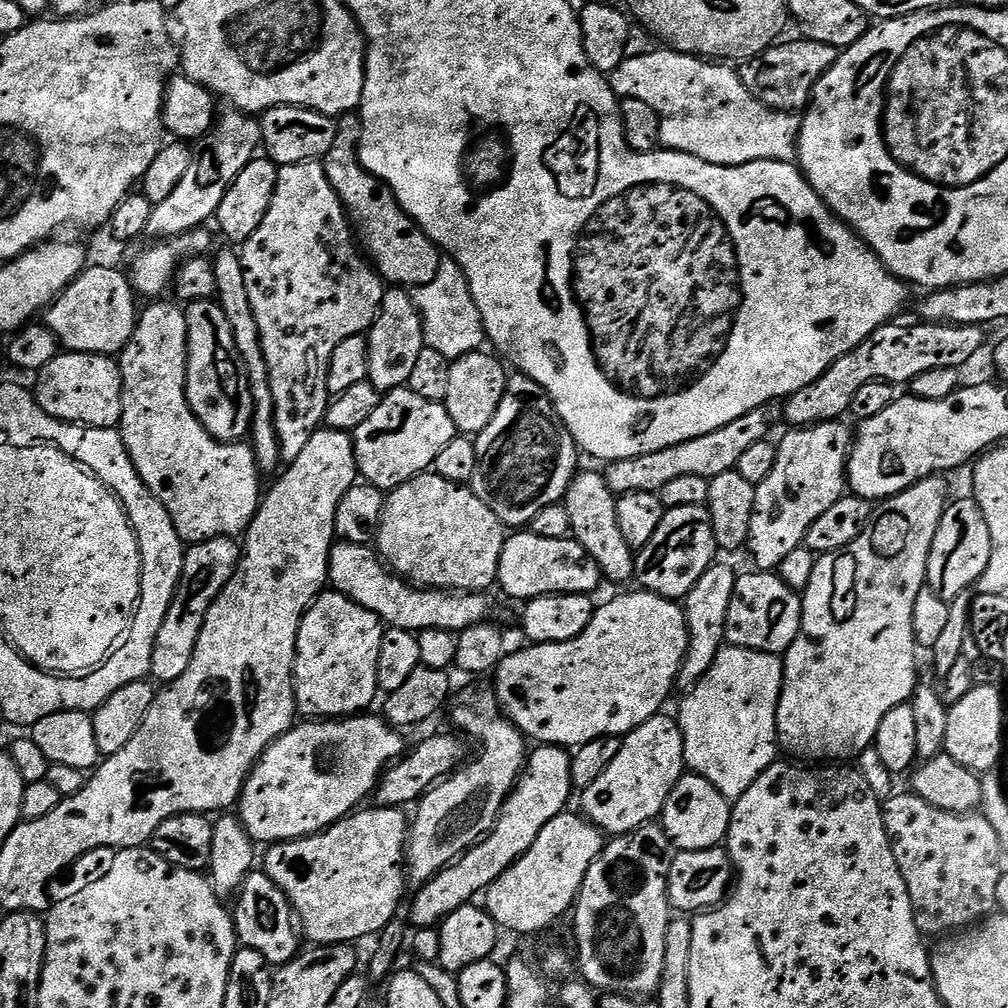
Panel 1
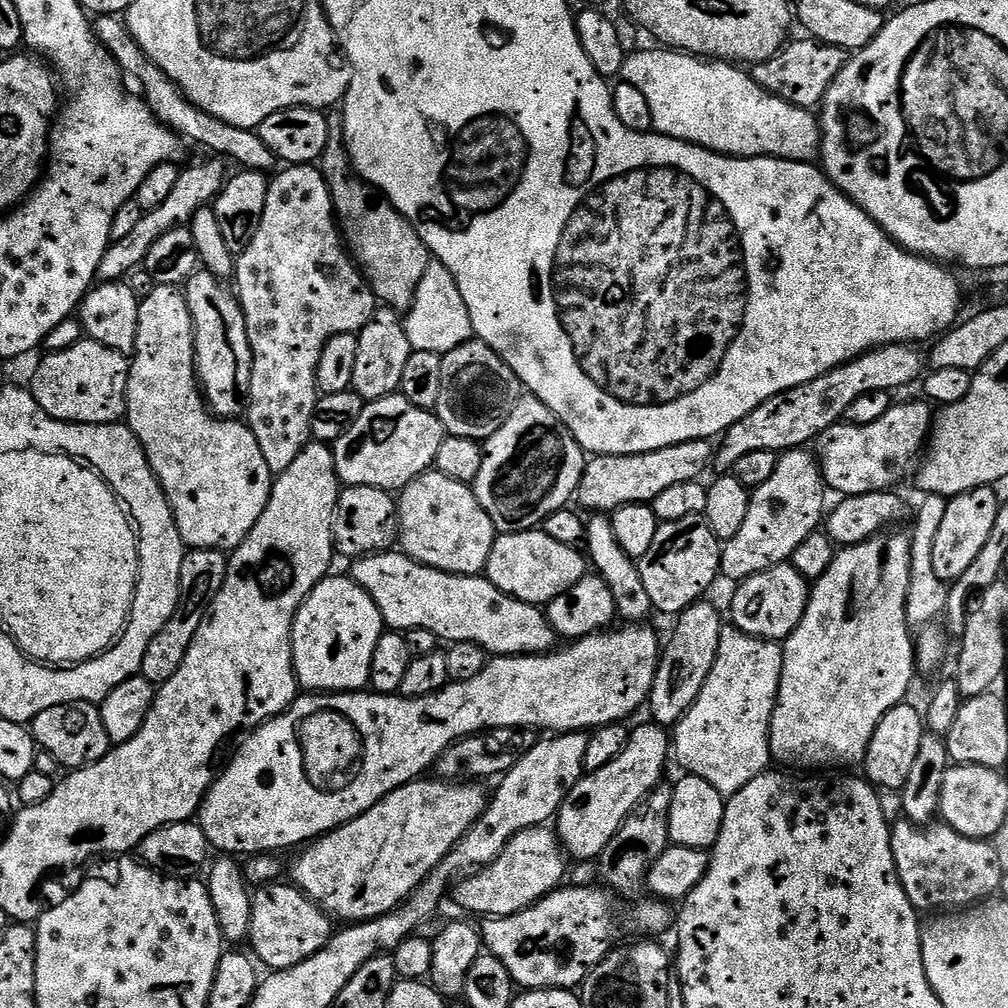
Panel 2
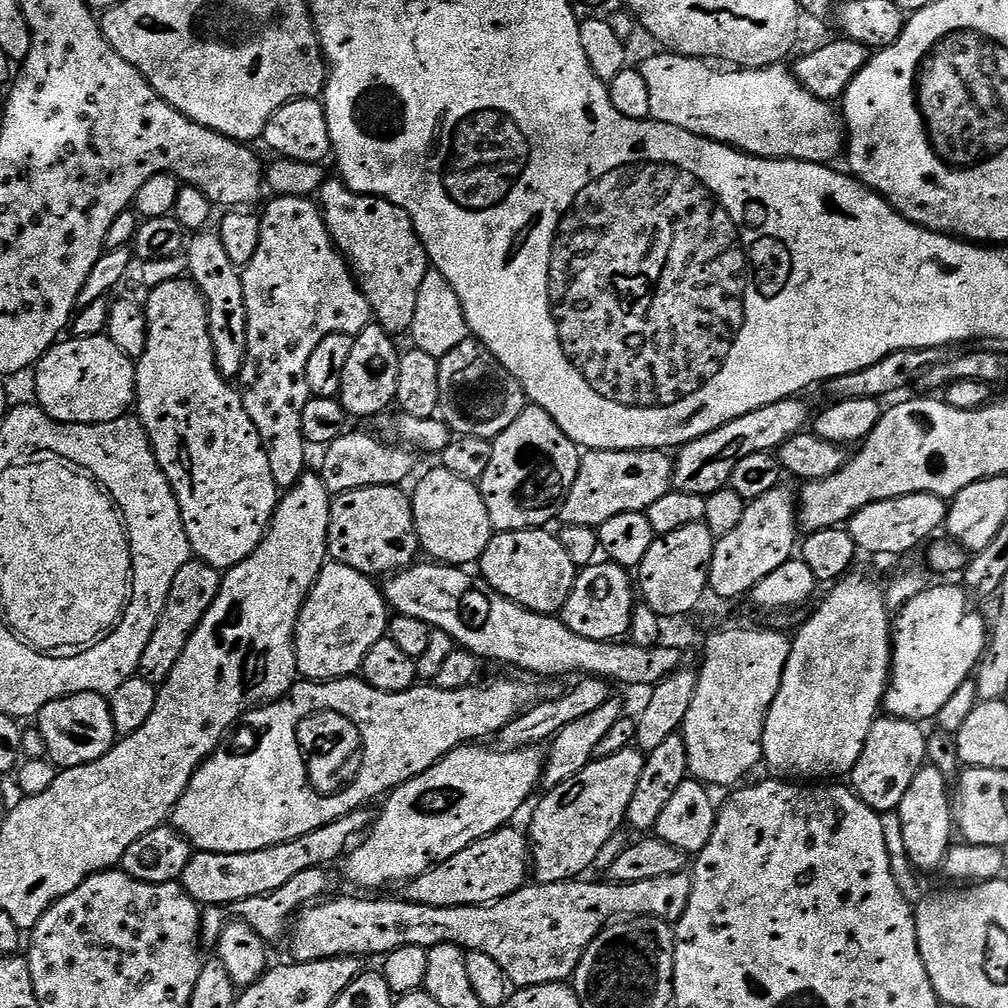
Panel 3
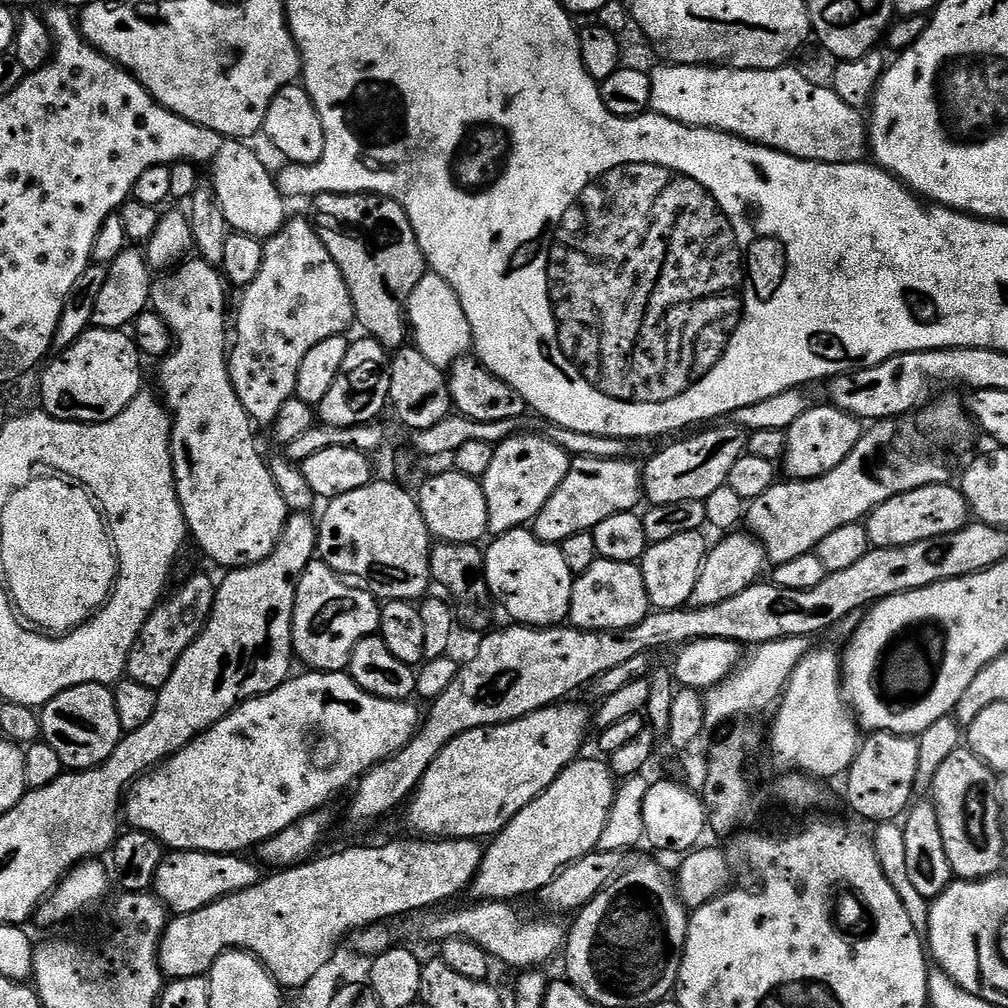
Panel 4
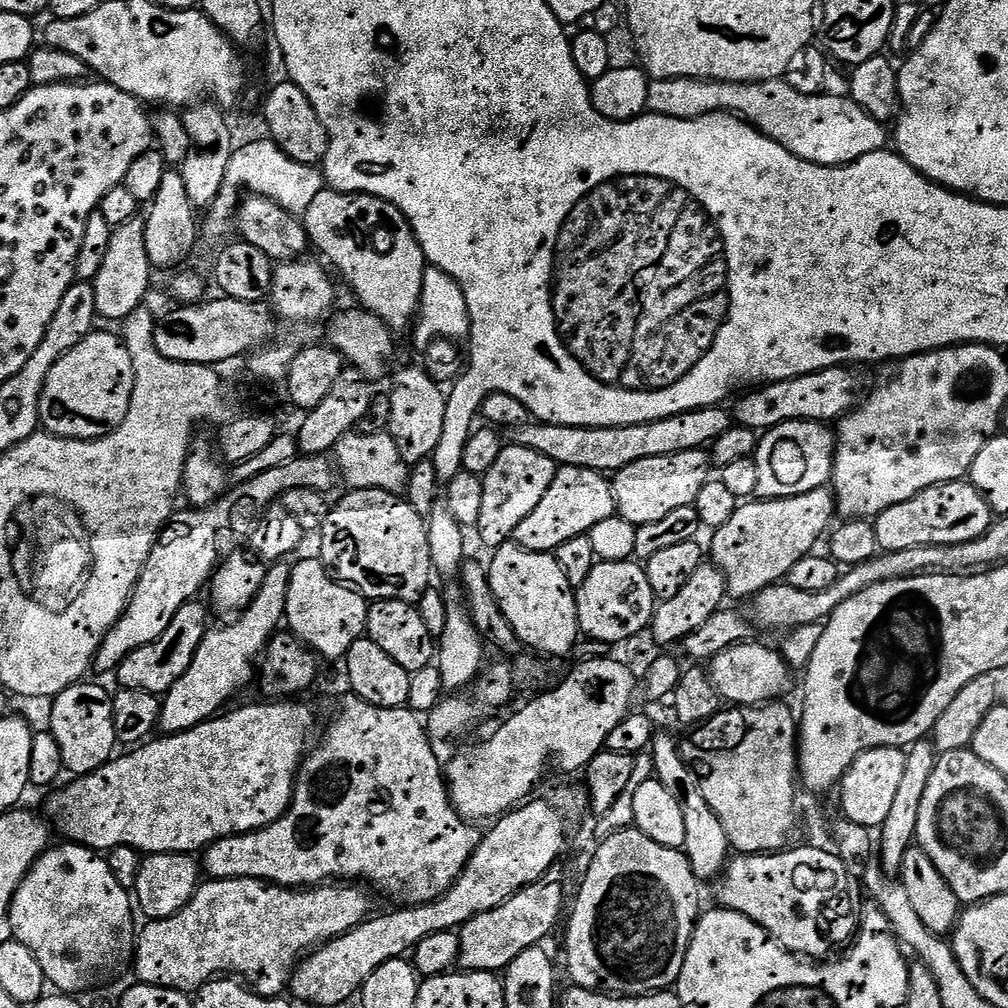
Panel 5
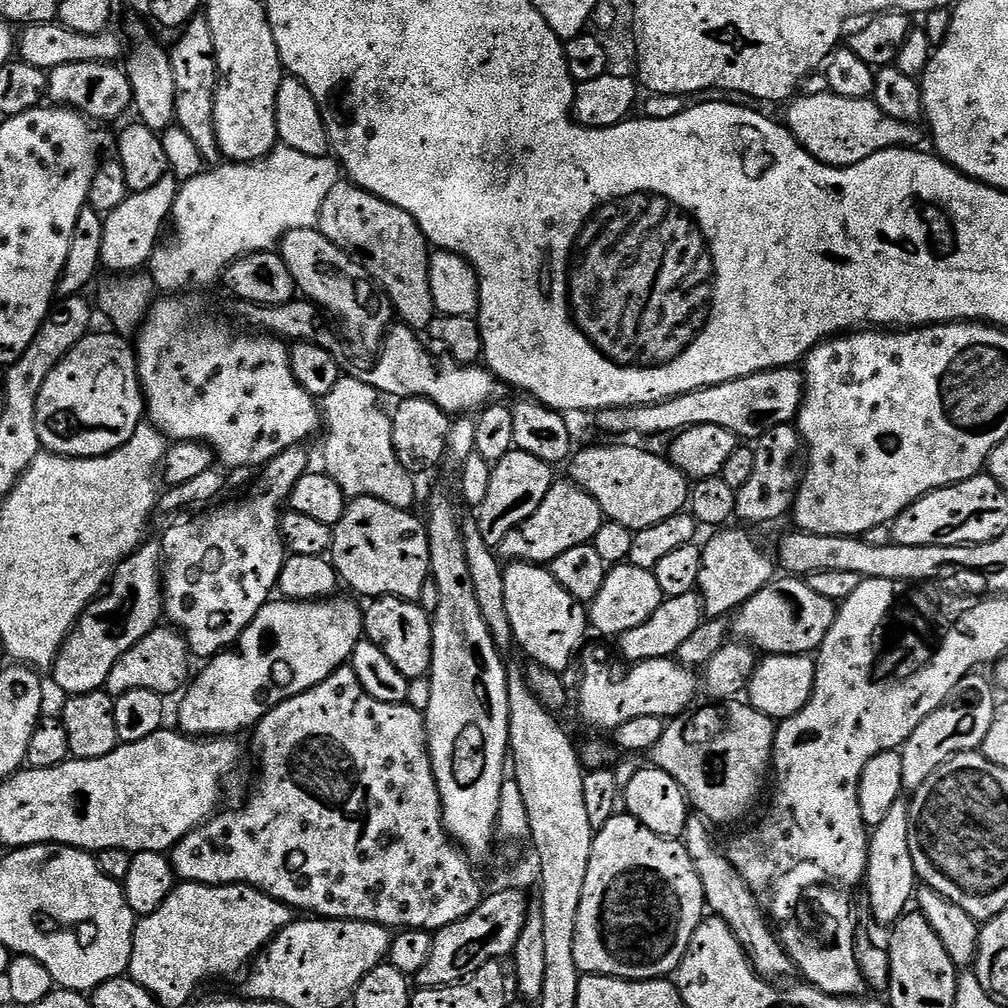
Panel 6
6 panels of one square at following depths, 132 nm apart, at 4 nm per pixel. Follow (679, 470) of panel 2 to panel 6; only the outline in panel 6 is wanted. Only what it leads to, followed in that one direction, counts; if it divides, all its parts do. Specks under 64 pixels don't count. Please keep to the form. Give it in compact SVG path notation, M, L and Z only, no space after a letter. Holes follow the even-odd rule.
M571 478L557 479L550 486L546 498L542 498L542 506L526 522L514 526L506 538L502 538L498 552L505 561L523 562L526 564L551 565L558 554L566 554L574 546L591 544L594 534L606 523L604 511L572 481Z

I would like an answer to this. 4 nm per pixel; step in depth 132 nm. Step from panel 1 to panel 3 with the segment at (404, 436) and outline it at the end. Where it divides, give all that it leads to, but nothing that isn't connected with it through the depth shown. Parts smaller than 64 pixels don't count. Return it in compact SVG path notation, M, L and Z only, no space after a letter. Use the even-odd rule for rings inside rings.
M349 430L323 449L324 461L318 467L318 475L329 492L339 494L359 488L403 485L402 482L411 474L417 457L407 447L385 442L379 435L376 436L371 436L368 432Z

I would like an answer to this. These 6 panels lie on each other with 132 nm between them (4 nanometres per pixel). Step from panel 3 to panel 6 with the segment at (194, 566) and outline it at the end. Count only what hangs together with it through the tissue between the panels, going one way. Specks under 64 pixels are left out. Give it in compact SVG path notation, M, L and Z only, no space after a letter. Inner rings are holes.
M158 626L150 634L146 634L142 642L130 646L130 650L126 650L126 654L118 658L118 662L114 662L106 691L115 698L130 690L154 690L160 696L168 698L171 697L171 692L179 693L189 683L192 663L194 660L183 635L171 627Z

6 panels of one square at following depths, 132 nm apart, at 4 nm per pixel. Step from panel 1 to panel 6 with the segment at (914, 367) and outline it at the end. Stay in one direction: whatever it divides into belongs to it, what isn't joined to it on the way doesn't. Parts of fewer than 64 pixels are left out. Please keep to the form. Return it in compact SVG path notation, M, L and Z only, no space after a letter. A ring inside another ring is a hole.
M612 442L605 448L584 448L571 457L572 472L570 478L604 511L608 520L618 522L618 526L626 526L633 534L646 530L646 526L658 526L658 522L666 522L666 518L674 518L674 514L685 511L688 506L690 478L678 466L674 466L667 455L659 456L656 452L647 452L632 442Z

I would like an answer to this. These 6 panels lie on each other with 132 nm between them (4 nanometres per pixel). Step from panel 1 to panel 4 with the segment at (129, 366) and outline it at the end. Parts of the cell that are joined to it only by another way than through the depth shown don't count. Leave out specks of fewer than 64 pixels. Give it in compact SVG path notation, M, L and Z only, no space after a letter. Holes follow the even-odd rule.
M188 258L179 266L171 269L167 274L161 275L161 278L153 279L152 282L152 299L150 301L151 311L157 312L166 322L166 326L172 331L174 341L171 352L159 361L160 364L160 388L164 391L162 395L163 403L166 405L172 417L172 473L176 479L176 496L182 506L184 520L188 524L188 531L191 539L196 539L196 544L213 560L216 564L221 564L224 570L234 568L249 568L266 558L276 549L280 543L280 535L284 532L284 527L290 515L286 502L282 502L282 494L278 494L278 486L274 486L271 467L260 457L260 452L256 449L256 432L253 421L248 415L248 411L238 402L238 394L230 382L228 373L228 357L230 355L230 316L224 311L228 308L228 300L224 297L224 288L226 281L221 271L212 264L199 258Z

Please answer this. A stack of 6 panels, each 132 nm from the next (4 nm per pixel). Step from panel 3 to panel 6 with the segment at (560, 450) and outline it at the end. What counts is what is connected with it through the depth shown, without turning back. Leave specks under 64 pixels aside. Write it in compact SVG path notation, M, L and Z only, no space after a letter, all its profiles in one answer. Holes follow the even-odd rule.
M519 450L508 452L506 458L495 461L486 502L482 502L478 510L482 538L486 538L492 549L499 549L502 538L506 538L506 534L510 534L514 526L526 522L526 518L530 518L538 510L538 506L542 506L542 498L546 498L554 482L552 472L553 465L542 462L542 458L534 458L534 454Z

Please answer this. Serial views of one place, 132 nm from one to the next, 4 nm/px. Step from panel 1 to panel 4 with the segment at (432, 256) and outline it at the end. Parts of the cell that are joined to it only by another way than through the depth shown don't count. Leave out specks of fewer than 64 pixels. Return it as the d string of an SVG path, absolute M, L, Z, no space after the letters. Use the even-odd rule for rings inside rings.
M323 192L320 196L315 197L311 201L312 213L310 219L316 229L318 238L322 238L322 246L326 246L326 250L330 250L330 258L334 258L334 262L338 266L338 270L342 270L342 278L346 282L346 286L350 290L350 298L354 302L354 310L356 311L355 323L361 324L365 328L367 335L373 340L377 340L379 344L389 350L399 350L406 344L406 309L410 294L414 294L414 286L418 286L418 282L422 282L426 265L424 255L422 254L422 246L418 246L418 238L414 234L414 226L410 226L410 218L406 218L406 210L402 210L402 206L398 202L394 202L385 196L373 196L362 192Z

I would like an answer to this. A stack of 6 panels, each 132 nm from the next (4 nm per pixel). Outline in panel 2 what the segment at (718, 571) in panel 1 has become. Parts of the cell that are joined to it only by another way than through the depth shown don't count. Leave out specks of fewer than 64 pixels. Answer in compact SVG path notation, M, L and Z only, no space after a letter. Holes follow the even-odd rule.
M701 598L691 604L685 612L679 613L676 629L672 637L666 640L660 653L660 665L656 671L654 686L648 695L647 711L652 711L651 719L665 730L675 729L680 719L694 706L698 694L702 694L702 686L706 686L706 678L710 678L710 670L714 670L714 658L718 658L718 642L722 638L722 630L726 620L708 601Z

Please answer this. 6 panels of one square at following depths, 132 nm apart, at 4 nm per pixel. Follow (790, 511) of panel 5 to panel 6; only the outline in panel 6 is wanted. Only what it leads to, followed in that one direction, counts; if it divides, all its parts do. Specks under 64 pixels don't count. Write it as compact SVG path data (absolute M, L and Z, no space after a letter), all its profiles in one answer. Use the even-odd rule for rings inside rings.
M725 527L723 530L717 531L705 543L702 548L702 574L700 575L700 583L698 585L698 595L700 601L704 604L704 611L709 617L724 618L729 614L735 613L741 604L751 598L754 594L758 594L758 590L762 590L774 579L772 572L772 564L774 568L774 560L771 555L768 556L762 549L756 548L756 540L743 527L732 528Z

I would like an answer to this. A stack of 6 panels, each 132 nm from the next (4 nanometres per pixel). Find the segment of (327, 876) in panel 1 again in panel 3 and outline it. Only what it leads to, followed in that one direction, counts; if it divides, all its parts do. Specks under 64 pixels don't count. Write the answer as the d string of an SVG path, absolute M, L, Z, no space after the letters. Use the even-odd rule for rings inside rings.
M473 742L455 748L450 754L443 756L434 766L430 766L430 770L426 770L422 774L410 778L404 784L399 784L398 787L392 789L392 791L388 793L386 799L383 801L383 804L385 803L384 809L378 812L364 841L362 841L353 852L348 853L342 861L344 876L350 883L357 884L360 888L384 888L387 884L398 883L397 885L399 885L401 882L407 882L414 879L415 876L420 876L422 873L430 871L430 869L436 867L439 861L450 858L454 854L458 854L458 850L466 850L468 844L472 844L474 841L482 839L483 836L488 836L490 833L505 827L509 822L515 821L512 819L515 818L516 811L518 811L528 799L530 799L529 801L533 799L532 791L535 790L536 784L538 788L538 785L541 783L544 774L545 753L536 746L531 748L519 748L518 750L510 750L509 752L501 752L495 747L492 747L493 749L480 747L484 746Z

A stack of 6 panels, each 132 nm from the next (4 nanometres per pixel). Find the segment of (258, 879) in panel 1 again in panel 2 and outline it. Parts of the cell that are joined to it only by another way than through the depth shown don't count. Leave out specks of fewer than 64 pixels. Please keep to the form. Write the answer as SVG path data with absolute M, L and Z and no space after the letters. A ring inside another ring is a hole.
M273 882L255 889L252 896L252 917L248 940L255 959L268 970L298 966L318 950L322 950L334 935L333 917L329 916L315 900L304 895L291 883Z

